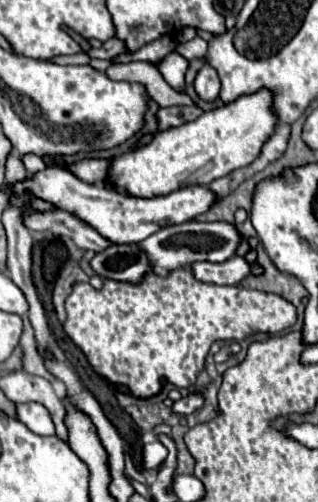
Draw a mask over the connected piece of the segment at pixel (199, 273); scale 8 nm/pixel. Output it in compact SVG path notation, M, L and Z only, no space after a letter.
M232 257L224 263L200 263L192 265L192 273L198 281L214 285L238 285L248 275L262 275L264 269L258 263L248 263L244 257Z

